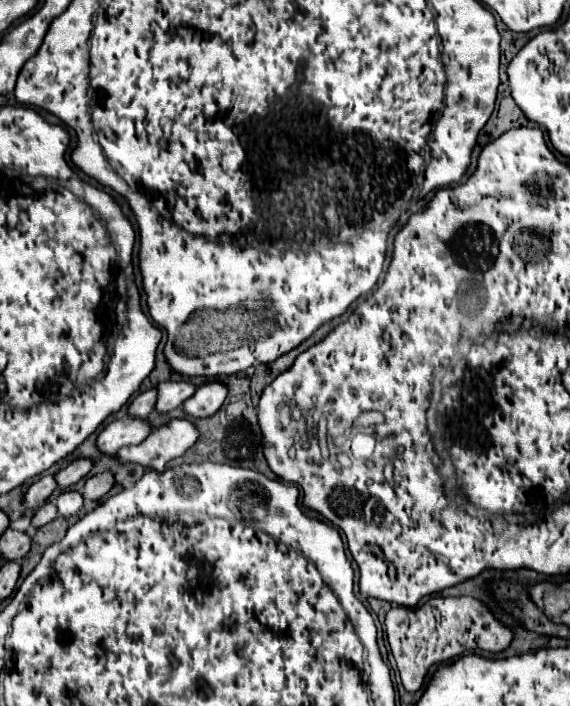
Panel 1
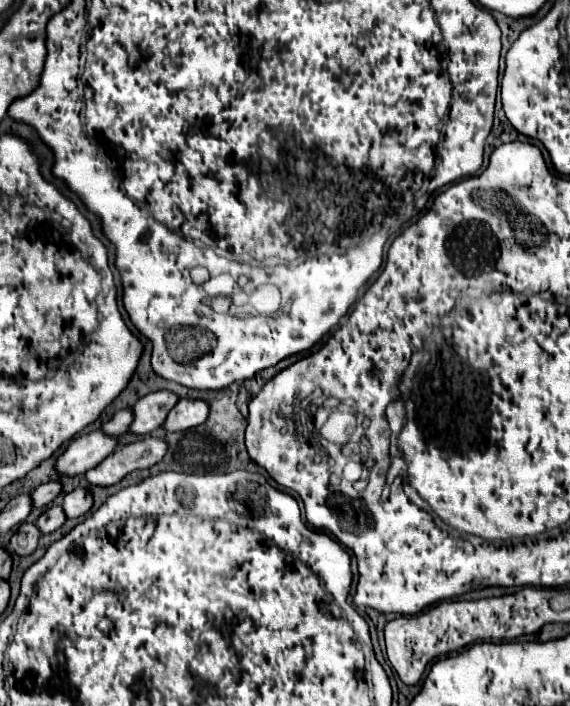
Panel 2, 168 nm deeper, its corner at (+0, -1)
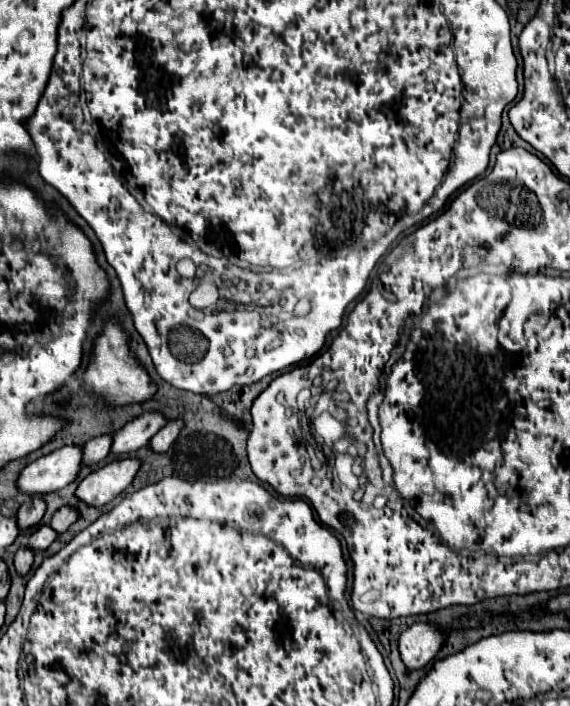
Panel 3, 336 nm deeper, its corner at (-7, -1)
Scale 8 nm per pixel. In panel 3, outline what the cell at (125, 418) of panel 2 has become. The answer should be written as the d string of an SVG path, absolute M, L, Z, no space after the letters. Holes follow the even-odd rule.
M101 434L101 436L93 438L93 440L89 440L85 444L85 452L83 452L85 466L101 462L111 452L111 444L113 444L113 436L111 434Z

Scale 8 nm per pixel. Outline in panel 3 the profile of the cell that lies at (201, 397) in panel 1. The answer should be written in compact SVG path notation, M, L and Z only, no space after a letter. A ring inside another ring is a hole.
M175 418L171 422L167 422L153 438L151 438L151 448L155 452L165 452L169 450L169 446L175 442L175 438L179 436L181 428L185 426L185 420L183 418Z

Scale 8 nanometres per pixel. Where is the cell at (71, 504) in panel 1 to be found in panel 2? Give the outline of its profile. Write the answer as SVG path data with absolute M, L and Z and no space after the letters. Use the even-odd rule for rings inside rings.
M50 506L50 508L46 508L46 510L40 514L40 518L38 518L34 524L36 524L36 528L38 528L42 534L52 534L52 532L58 530L64 522L66 522L66 518L64 518L62 508L60 508L60 506Z

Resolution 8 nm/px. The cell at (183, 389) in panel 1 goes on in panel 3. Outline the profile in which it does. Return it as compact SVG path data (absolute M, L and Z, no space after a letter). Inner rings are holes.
M151 410L143 412L141 416L129 420L121 430L115 432L113 436L113 452L135 452L137 448L145 446L159 428L167 424L167 418L163 412Z

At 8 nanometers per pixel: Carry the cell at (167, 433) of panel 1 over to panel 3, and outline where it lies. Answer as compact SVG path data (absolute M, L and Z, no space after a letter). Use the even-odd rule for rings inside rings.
M123 458L105 464L103 468L91 472L85 480L81 480L77 488L77 498L87 502L89 506L109 504L117 494L121 494L135 478L141 468L141 460Z

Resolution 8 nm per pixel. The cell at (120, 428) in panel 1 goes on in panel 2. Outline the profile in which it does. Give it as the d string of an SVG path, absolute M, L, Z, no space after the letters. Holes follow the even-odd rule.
M96 430L72 440L70 446L58 456L54 468L58 474L64 476L84 476L86 470L94 468L114 450L116 438L110 438L104 432Z

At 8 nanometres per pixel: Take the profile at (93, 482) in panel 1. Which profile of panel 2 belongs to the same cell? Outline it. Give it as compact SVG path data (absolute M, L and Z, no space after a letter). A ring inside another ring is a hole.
M76 488L64 496L62 510L66 518L78 518L84 516L90 510L90 506L92 506L92 496L84 488Z

